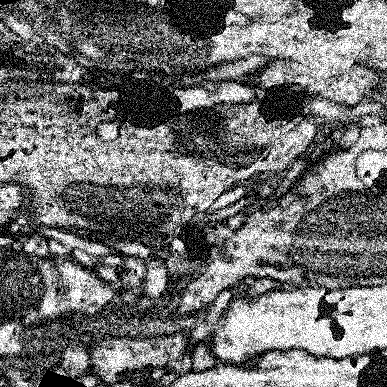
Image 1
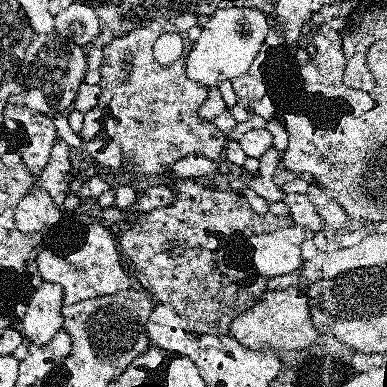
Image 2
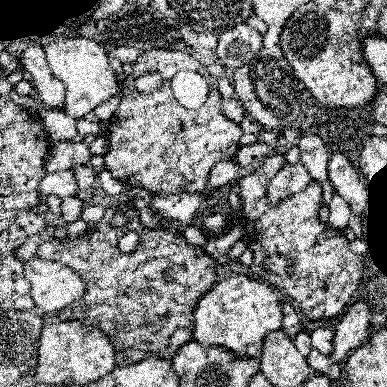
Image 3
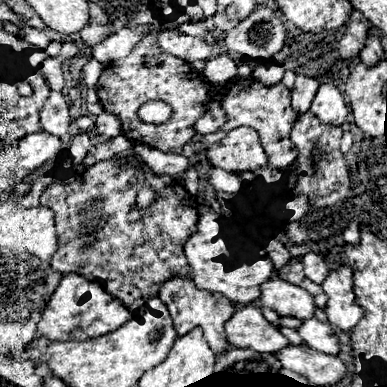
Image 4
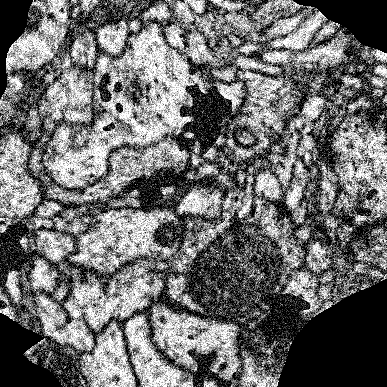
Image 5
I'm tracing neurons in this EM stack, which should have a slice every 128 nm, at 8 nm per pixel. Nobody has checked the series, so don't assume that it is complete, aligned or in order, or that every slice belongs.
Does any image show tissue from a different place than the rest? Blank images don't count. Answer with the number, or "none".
1

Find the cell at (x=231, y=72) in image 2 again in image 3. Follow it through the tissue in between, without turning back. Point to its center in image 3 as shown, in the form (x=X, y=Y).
(x=86, y=68)

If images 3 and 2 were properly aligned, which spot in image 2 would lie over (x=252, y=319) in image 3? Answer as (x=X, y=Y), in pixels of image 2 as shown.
(x=73, y=267)

